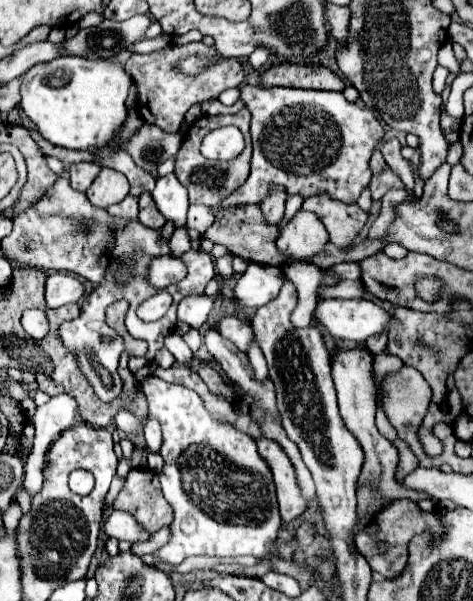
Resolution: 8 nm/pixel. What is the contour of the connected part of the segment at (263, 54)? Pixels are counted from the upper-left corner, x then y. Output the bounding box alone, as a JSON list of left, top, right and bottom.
[250,46,270,70]

